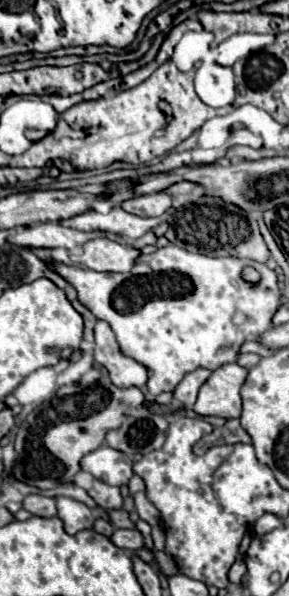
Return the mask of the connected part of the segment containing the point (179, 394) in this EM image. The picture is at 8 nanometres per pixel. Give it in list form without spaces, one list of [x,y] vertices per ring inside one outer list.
[[[198,368],[198,370],[190,372],[188,376],[184,376],[184,380],[174,390],[174,398],[178,402],[182,402],[184,408],[192,408],[194,402],[196,402],[196,398],[198,398],[198,390],[210,378],[210,374],[212,372],[208,368]]]

